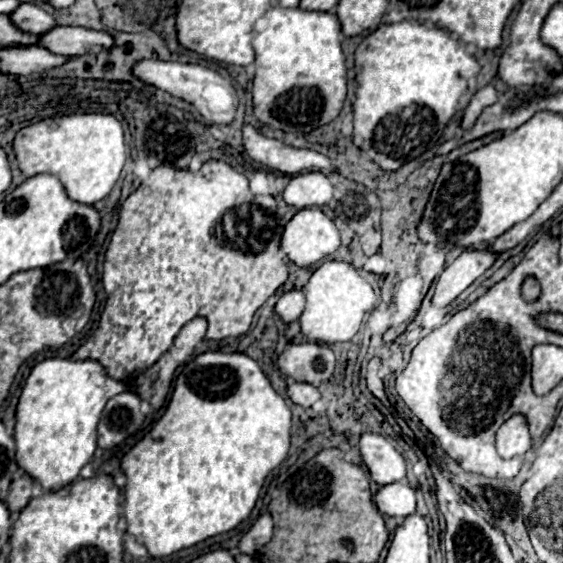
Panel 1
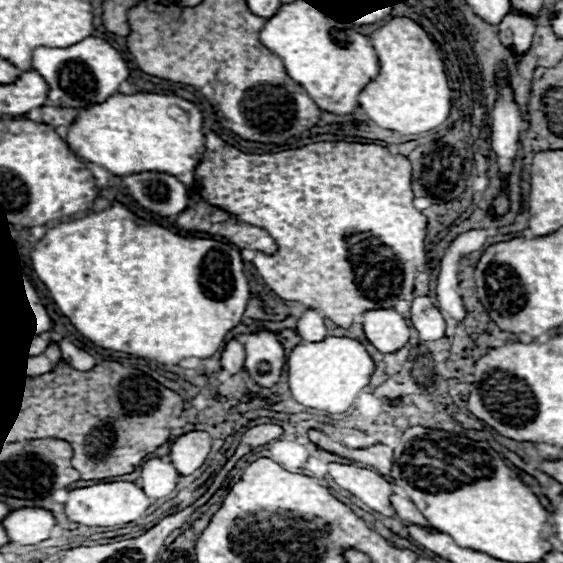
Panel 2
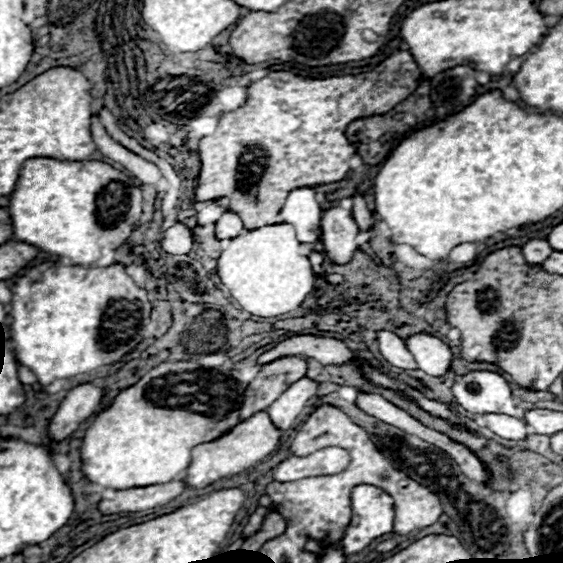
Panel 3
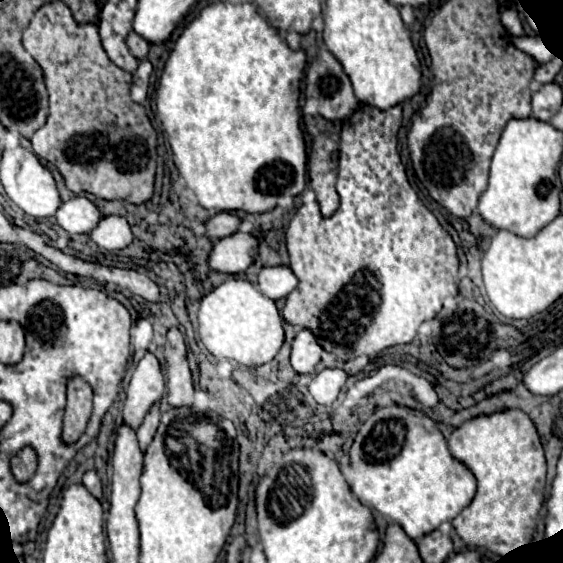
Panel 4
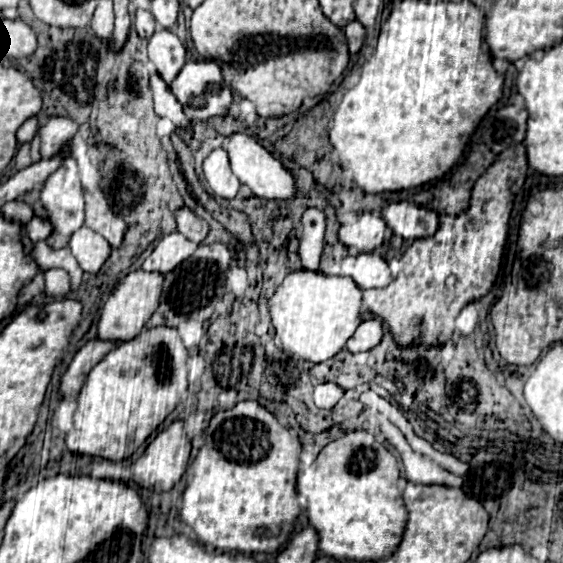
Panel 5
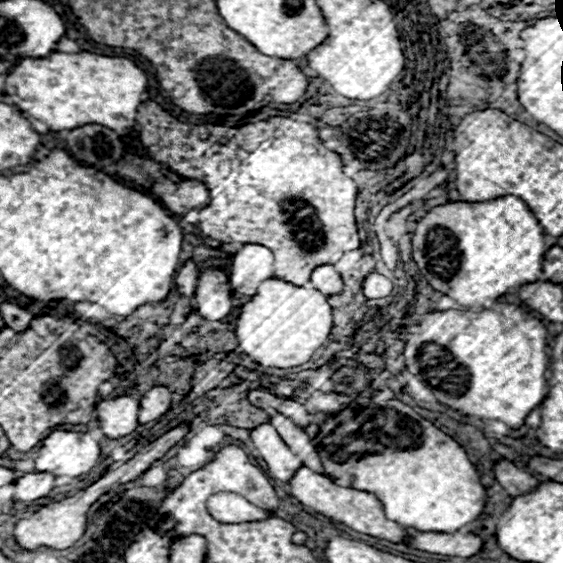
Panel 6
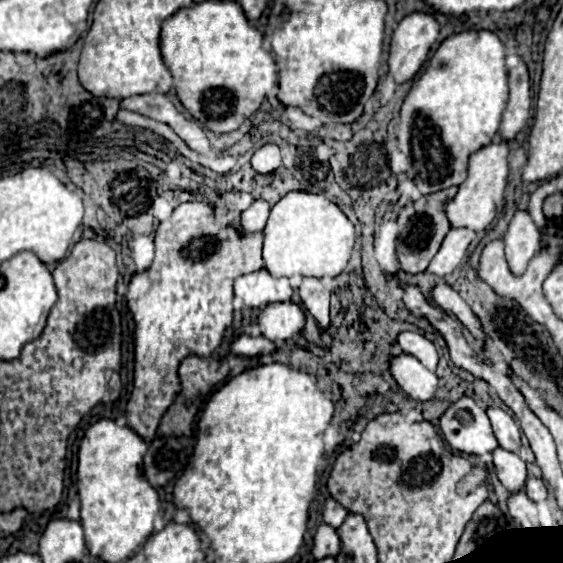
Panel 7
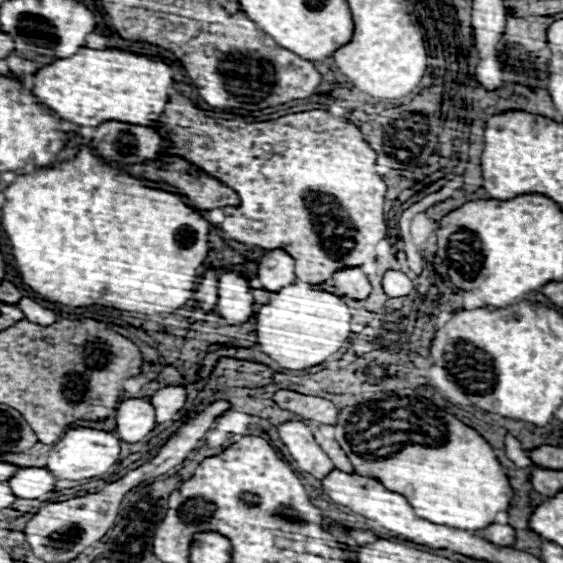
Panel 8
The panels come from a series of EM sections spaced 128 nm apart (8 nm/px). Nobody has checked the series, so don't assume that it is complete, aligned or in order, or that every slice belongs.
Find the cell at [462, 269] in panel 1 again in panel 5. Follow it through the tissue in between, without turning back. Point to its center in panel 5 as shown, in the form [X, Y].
[171, 249]

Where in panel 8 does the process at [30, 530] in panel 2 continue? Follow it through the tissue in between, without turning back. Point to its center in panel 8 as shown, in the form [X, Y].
[30, 484]

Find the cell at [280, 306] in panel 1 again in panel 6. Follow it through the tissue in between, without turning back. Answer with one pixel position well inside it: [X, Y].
[254, 263]

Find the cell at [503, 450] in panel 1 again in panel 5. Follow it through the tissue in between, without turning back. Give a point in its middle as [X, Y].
[61, 194]

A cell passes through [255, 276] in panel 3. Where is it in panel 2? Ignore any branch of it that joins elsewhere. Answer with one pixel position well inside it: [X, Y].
[327, 376]

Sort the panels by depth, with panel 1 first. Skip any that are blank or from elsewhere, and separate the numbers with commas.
1, 2, 4, 8, 6, 3, 7, 5

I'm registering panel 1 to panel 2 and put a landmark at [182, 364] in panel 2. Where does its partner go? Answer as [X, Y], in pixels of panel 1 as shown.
[285, 439]

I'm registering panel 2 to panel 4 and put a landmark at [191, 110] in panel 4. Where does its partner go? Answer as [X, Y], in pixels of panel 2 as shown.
[117, 318]

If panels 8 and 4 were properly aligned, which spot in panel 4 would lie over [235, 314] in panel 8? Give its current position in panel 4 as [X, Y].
[231, 255]

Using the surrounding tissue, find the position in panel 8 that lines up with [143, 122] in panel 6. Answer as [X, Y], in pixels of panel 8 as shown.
[165, 113]

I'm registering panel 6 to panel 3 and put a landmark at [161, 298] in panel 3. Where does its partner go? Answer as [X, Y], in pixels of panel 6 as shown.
[392, 337]

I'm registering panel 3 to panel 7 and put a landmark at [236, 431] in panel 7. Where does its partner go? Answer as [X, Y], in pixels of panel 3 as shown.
[440, 155]

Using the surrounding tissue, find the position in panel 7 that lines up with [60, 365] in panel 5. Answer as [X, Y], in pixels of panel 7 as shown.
[528, 124]

